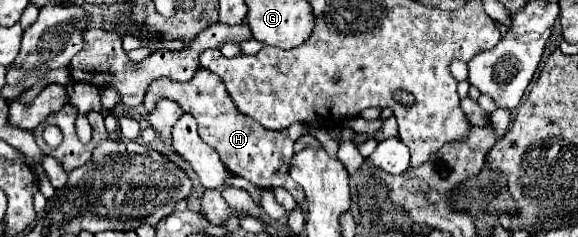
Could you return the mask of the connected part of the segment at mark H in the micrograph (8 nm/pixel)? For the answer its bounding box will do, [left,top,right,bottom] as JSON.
[143,68,307,204]

